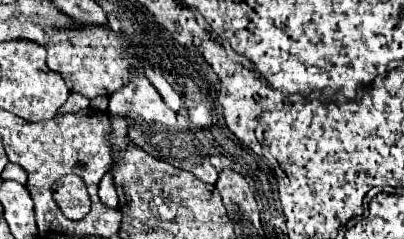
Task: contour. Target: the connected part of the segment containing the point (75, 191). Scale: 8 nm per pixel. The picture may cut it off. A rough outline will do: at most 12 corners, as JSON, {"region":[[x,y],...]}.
{"region":[[74,174],[54,182],[64,216],[80,220],[90,210],[86,186]]}

